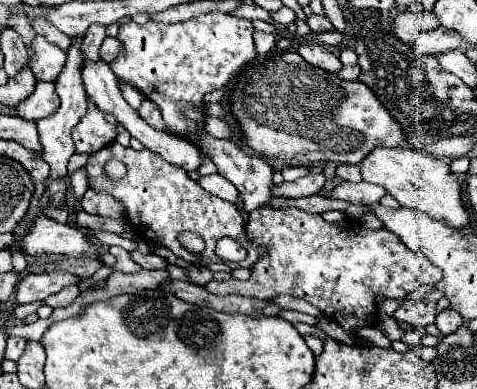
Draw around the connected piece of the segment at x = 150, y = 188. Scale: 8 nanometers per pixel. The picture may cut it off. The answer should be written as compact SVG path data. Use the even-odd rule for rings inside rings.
M109 143L107 147L103 147L101 151L97 151L89 157L89 163L85 165L85 169L89 173L89 185L93 189L107 191L125 205L127 223L131 225L131 229L137 237L141 237L143 241L153 241L153 243L165 245L171 253L175 253L177 257L181 257L187 263L195 263L195 265L223 263L215 255L215 245L221 237L231 237L246 248L247 257L243 261L235 263L237 267L251 267L253 261L257 261L259 255L264 255L267 251L265 246L253 245L247 239L245 227L243 227L243 217L233 203L227 203L227 201L203 191L195 181L191 181L187 177L185 169L181 169L179 165L167 163L163 157L159 157L157 153L151 153L149 149L135 151L131 147L121 147L119 143ZM111 159L117 159L117 161L125 163L125 167L127 167L125 177L119 181L111 179L105 173L105 163ZM181 231L199 233L207 245L205 253L193 255L193 253L185 251L177 241L177 235Z

